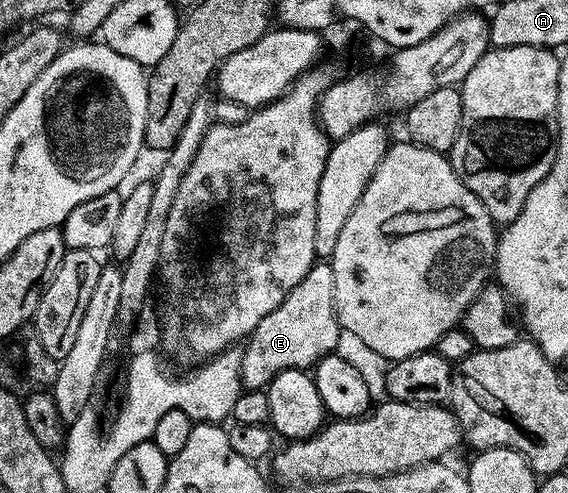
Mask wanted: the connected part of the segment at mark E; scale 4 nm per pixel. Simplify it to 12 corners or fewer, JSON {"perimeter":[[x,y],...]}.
{"perimeter":[[317,262],[243,345],[241,385],[337,351],[334,270]]}

